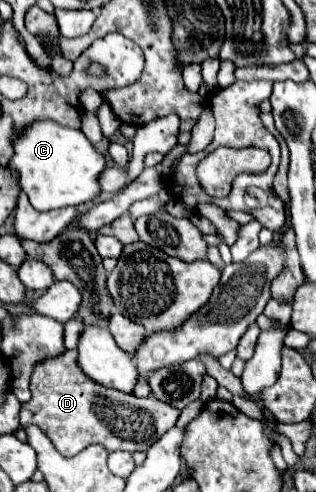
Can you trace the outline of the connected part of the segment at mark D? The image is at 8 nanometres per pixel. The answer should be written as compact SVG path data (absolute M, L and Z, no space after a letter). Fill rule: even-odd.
M65 351L59 357L51 357L49 361L39 361L39 365L35 365L31 373L29 389L31 399L21 407L21 427L39 425L39 429L43 429L43 433L51 439L51 443L63 457L77 455L79 451L95 443L103 445L107 451L147 451L167 429L175 425L179 417L179 409L155 399L153 395L135 397L133 393L123 393L97 385L77 367L77 351Z

